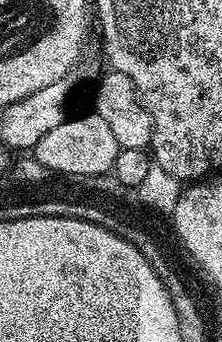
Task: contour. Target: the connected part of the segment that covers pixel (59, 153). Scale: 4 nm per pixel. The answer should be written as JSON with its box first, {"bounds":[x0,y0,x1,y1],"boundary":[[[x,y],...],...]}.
{"bounds":[34,111,120,177],"boundary":[[[88,111],[81,117],[69,116],[67,121],[58,123],[58,127],[54,127],[54,131],[46,131],[46,135],[42,135],[42,139],[38,139],[34,156],[38,159],[38,163],[42,163],[42,167],[46,167],[49,174],[52,175],[65,173],[68,177],[100,177],[103,173],[111,174],[114,159],[118,159],[120,149],[118,139],[114,139],[114,131],[110,131],[110,126],[102,120],[102,115],[98,115],[95,111]]]}

